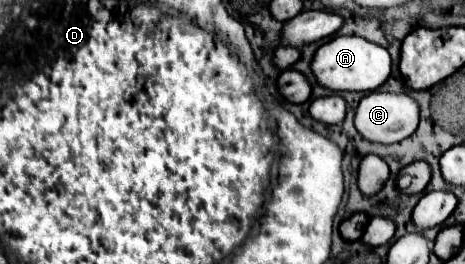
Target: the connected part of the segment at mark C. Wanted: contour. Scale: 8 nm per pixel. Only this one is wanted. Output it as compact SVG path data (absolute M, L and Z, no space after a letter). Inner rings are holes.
M372 92L364 96L356 108L354 126L360 136L376 144L394 144L400 142L418 128L418 104L408 94L390 94L390 92Z

